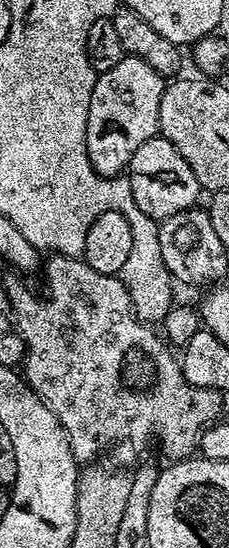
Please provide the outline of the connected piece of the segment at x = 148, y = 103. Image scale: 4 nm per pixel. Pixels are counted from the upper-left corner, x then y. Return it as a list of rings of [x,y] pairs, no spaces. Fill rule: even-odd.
[[[124,56],[111,70],[98,75],[87,110],[87,154],[101,176],[115,177],[128,169],[131,158],[143,142],[159,132],[159,102],[167,83],[143,58]]]

